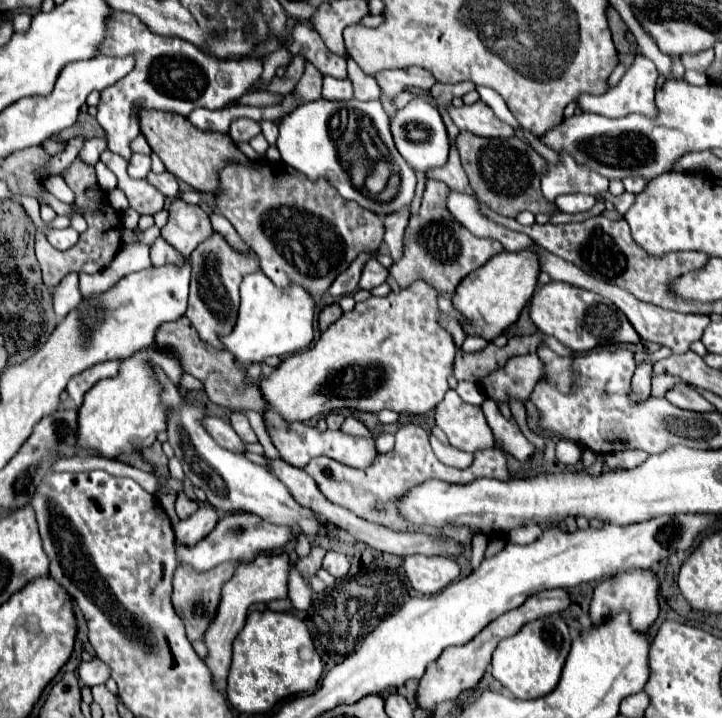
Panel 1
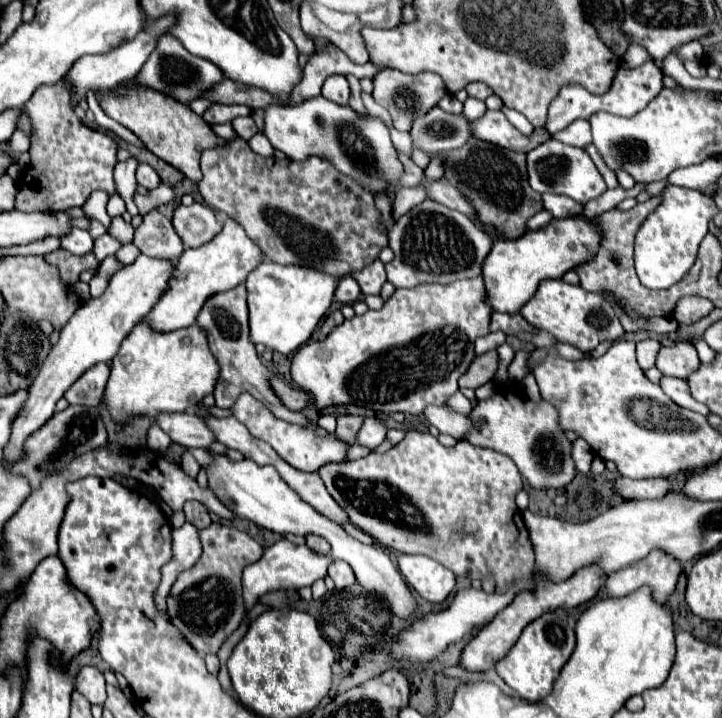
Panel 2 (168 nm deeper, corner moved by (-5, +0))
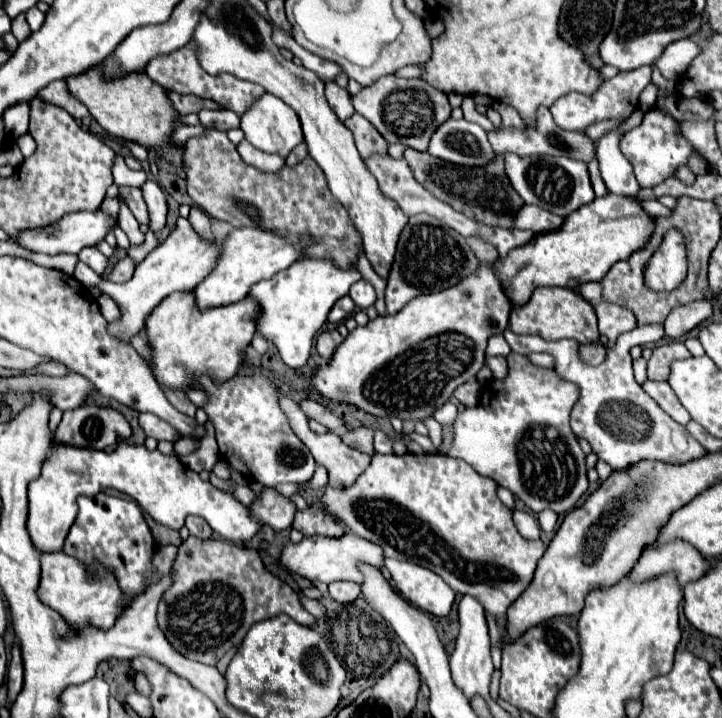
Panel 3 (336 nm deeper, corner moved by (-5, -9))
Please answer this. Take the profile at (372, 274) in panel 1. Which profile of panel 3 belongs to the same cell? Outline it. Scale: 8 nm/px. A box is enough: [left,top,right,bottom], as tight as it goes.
[349,280,375,310]

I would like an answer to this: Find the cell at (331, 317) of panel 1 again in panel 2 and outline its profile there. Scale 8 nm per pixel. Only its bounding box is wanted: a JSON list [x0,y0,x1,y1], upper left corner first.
[321,311,343,337]

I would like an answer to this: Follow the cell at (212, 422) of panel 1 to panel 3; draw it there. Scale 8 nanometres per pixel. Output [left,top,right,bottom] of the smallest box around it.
[139,414,179,442]

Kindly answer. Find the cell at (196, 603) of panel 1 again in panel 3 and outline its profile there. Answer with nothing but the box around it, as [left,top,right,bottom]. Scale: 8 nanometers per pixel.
[157,536,315,666]

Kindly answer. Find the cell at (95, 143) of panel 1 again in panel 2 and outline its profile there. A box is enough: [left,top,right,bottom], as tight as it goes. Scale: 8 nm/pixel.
[15,83,117,211]

